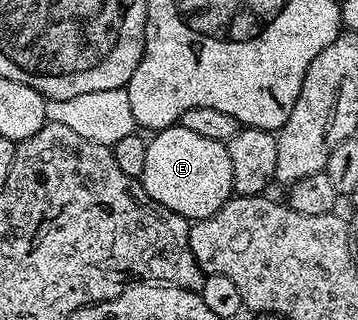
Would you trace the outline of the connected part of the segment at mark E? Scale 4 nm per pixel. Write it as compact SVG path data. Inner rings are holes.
M178 125L165 127L150 136L141 182L153 201L165 205L165 209L173 209L173 213L181 213L181 217L188 221L213 217L213 213L217 213L217 209L221 209L221 205L225 205L233 195L233 165L229 162L227 144L209 141L209 137L200 137L198 133Z

